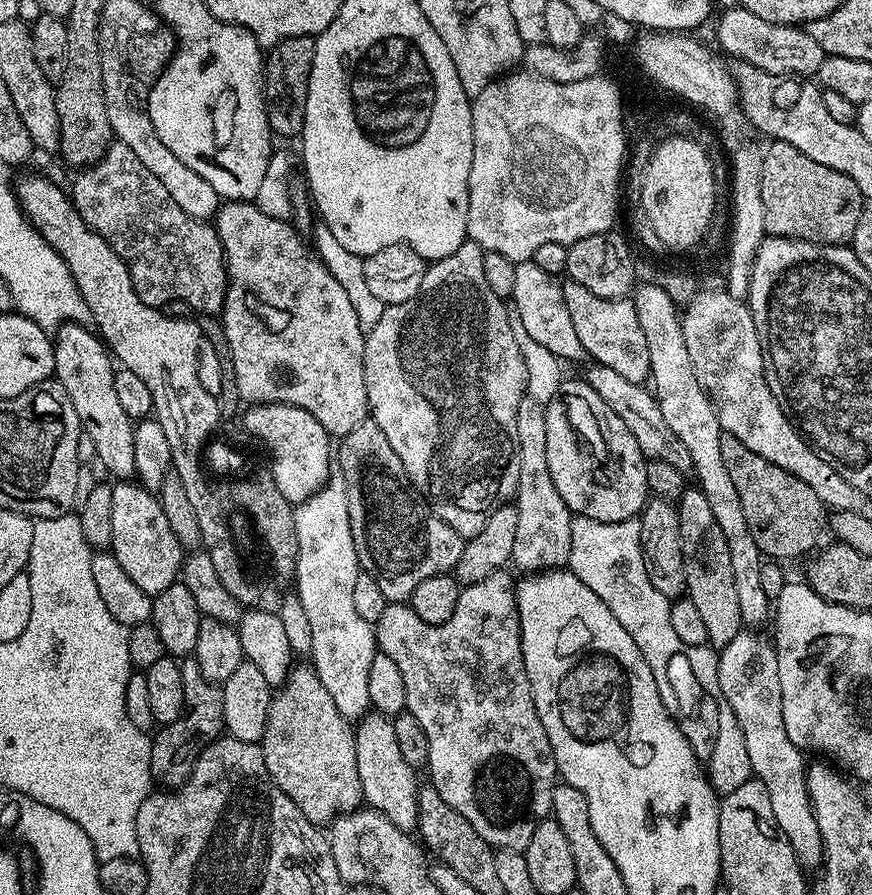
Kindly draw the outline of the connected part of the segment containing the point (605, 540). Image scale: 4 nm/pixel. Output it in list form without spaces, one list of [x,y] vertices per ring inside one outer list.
[[[573,515],[567,567],[579,580],[586,582],[586,586],[590,586],[590,590],[594,590],[594,594],[606,602],[606,606],[610,606],[610,614],[614,614],[614,618],[622,622],[622,630],[634,638],[652,673],[658,678],[664,678],[667,666],[658,662],[658,606],[666,606],[670,600],[654,590],[650,578],[646,578],[639,519],[598,522]]]

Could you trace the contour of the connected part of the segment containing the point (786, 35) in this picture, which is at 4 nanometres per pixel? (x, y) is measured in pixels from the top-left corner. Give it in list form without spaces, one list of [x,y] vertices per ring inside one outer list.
[[[739,6],[721,14],[716,24],[716,40],[732,58],[783,76],[811,77],[822,66],[826,55],[824,48],[818,46],[803,27],[766,22],[758,18],[758,14],[750,14],[750,10]]]

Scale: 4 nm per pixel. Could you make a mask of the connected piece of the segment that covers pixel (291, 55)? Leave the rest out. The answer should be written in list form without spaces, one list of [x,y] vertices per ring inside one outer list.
[[[313,37],[286,38],[264,56],[264,107],[268,110],[268,124],[277,137],[299,137],[306,122],[306,98],[310,94],[310,70],[314,66],[316,42]]]

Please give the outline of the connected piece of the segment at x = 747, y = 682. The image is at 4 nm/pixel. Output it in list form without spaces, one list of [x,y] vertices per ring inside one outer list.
[[[741,630],[734,642],[719,649],[716,662],[719,695],[742,730],[751,775],[766,786],[766,794],[770,794],[770,810],[782,834],[786,834],[790,846],[794,846],[800,867],[816,870],[823,865],[824,847],[806,786],[806,756],[801,748],[790,742],[790,734],[786,734],[786,722],[782,722],[782,682],[778,682],[775,643],[756,632],[759,631]]]

